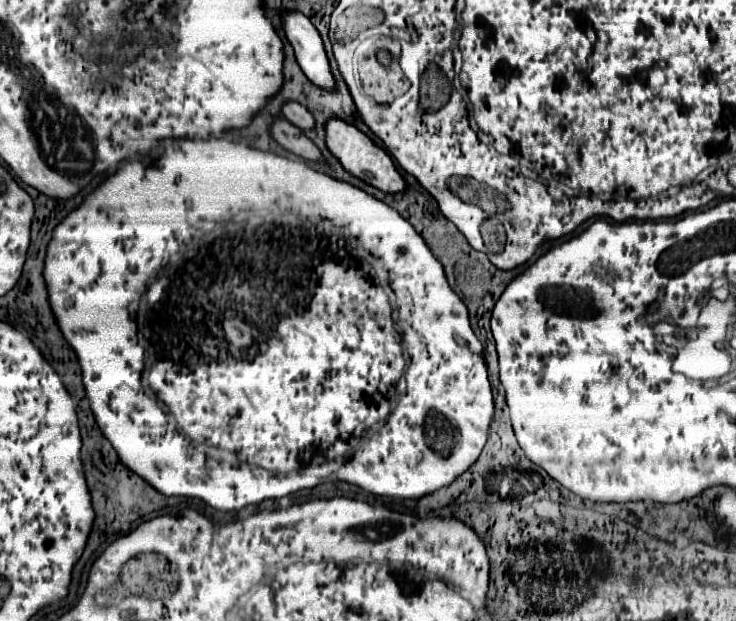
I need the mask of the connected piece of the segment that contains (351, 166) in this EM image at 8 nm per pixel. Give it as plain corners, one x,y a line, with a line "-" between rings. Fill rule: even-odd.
328,118
324,124
324,130
326,130
326,148
344,166
344,170
348,170
352,176
372,184
378,190
384,190
384,192
402,192
404,190
404,180
398,174
390,154
386,154
380,146
376,146
354,124
348,124
340,118

